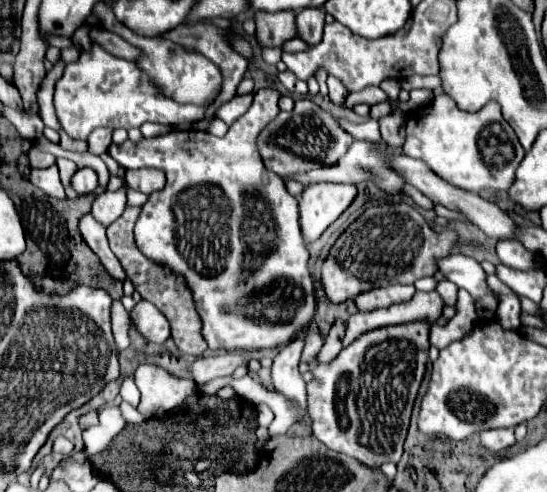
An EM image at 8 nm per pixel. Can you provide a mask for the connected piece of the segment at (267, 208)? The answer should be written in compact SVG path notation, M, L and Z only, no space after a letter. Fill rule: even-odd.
M270 86L258 90L249 111L229 127L225 137L215 137L205 131L171 131L151 139L143 137L139 141L127 139L121 145L113 143L109 147L109 155L126 170L139 167L163 169L167 183L161 191L153 191L149 195L149 201L141 207L141 215L135 223L135 243L147 259L169 267L175 275L181 275L185 279L187 287L193 293L197 313L201 315L201 333L207 339L209 349L275 349L291 343L297 339L297 335L301 335L305 339L301 361L311 363L321 351L325 337L317 327L311 327L315 315L315 293L307 269L309 253L299 229L297 199L289 195L283 177L265 171L265 163L261 163L261 155L257 151L259 131L280 112L279 98L280 92ZM243 235L253 235L255 241L245 243ZM277 285L279 291L289 293L301 289L303 297L297 309L293 309L291 315L283 317L283 323L279 325L265 325L267 321L245 317L243 309L249 303L247 297L257 297Z

